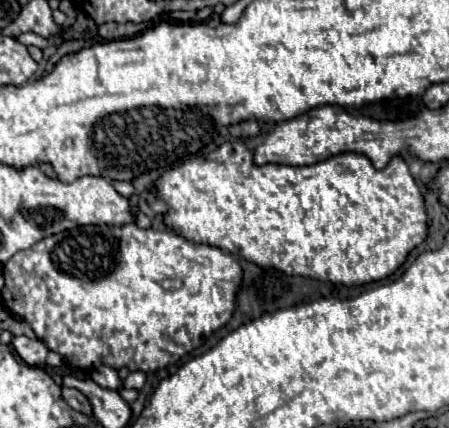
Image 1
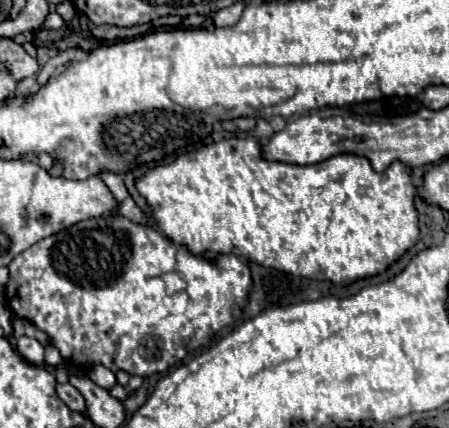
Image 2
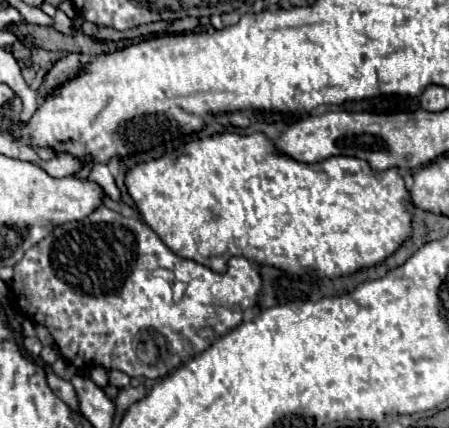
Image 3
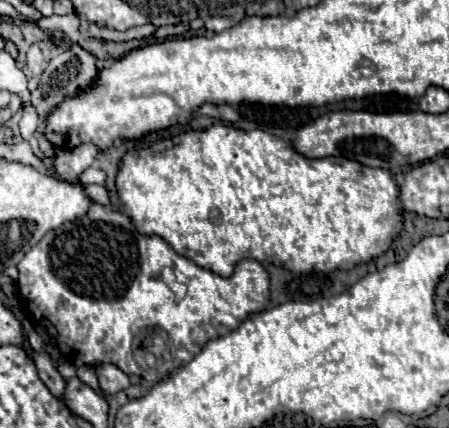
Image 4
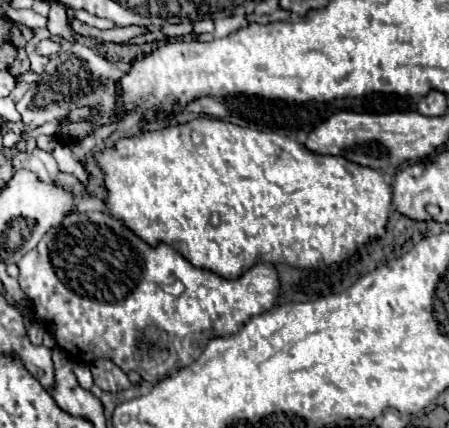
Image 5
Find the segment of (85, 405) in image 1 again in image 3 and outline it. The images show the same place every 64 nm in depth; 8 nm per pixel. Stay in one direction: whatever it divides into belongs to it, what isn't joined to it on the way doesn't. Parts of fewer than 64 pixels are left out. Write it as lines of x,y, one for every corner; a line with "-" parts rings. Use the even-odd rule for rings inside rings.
46,368
48,370
48,384
50,384
50,388
52,388
52,392
60,398
60,400
64,400
72,410
78,410
78,396
76,396
76,390
74,390
74,386
70,384
70,382
66,382
66,380
62,380
62,378
58,378
50,368

